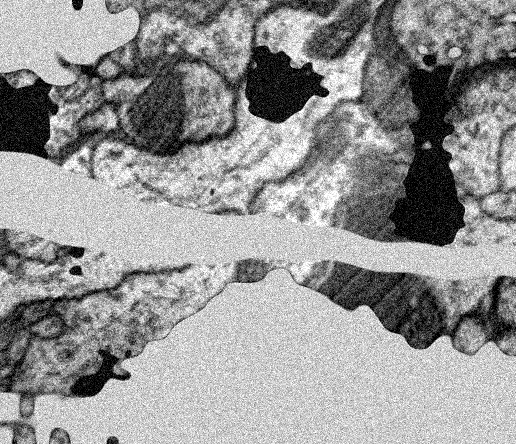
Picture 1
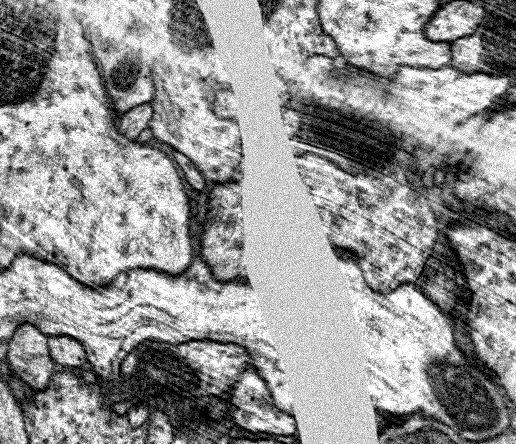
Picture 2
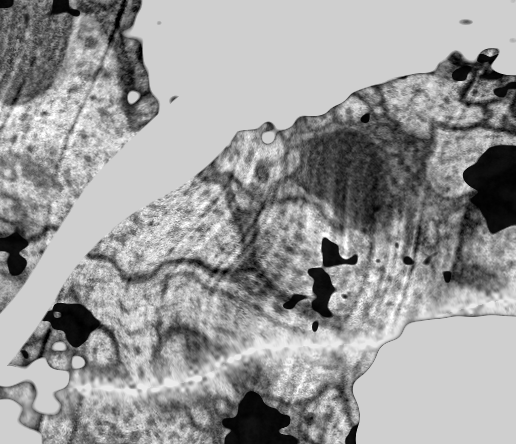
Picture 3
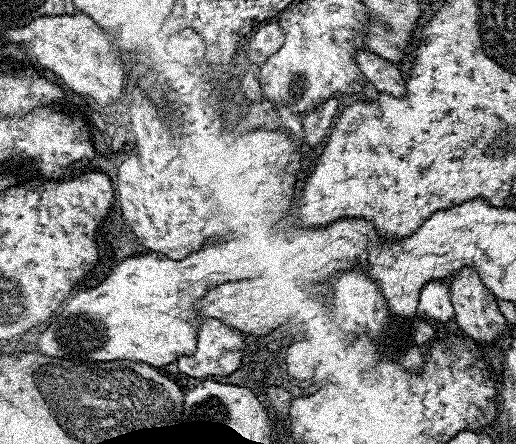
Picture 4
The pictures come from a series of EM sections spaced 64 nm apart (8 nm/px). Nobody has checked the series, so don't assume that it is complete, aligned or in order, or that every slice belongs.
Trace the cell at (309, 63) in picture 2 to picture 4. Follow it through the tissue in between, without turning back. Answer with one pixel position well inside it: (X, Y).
(186, 46)

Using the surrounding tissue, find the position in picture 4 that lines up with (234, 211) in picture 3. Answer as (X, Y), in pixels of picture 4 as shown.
(327, 143)

